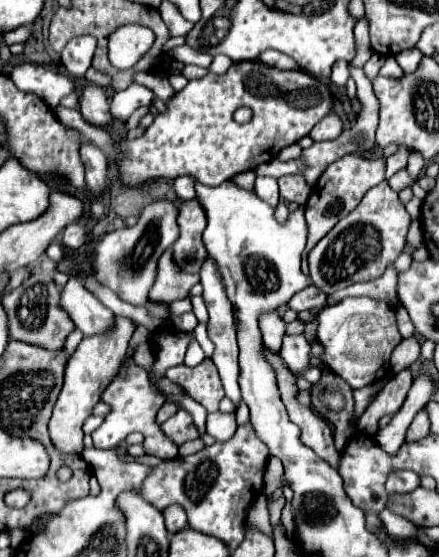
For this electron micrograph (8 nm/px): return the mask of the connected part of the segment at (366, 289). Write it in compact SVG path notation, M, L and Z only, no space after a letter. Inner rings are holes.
M390 266L388 272L378 280L372 280L372 282L366 282L366 284L354 284L350 288L344 288L344 290L338 290L338 292L330 294L326 306L336 304L346 296L370 296L370 298L378 298L378 300L384 300L384 302L394 306L394 298L396 298L396 272L394 272L394 266Z

